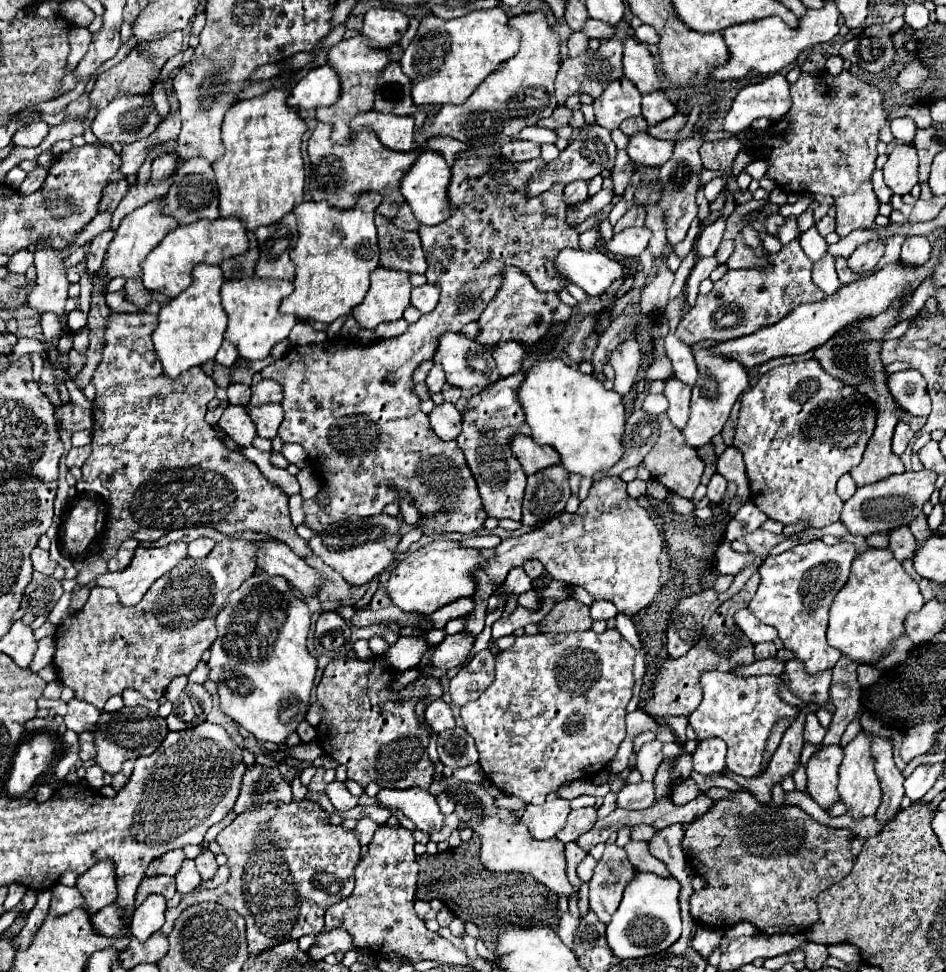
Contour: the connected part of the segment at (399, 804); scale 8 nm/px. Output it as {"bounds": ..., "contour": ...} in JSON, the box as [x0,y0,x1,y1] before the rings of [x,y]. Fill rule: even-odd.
{"bounds":[377,789,443,833],"contour":[[[381,789],[377,795],[377,805],[383,809],[399,809],[405,817],[409,817],[417,829],[429,833],[437,831],[437,827],[443,827],[443,813],[439,811],[439,805],[435,797],[429,791],[423,789]]]}

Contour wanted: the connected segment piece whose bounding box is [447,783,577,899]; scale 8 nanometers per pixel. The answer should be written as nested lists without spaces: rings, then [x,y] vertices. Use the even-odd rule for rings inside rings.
[[[461,783],[457,787],[447,789],[447,797],[457,803],[455,813],[459,815],[461,821],[467,823],[467,827],[479,835],[481,839],[481,863],[487,871],[519,871],[519,873],[529,873],[533,875],[539,883],[549,887],[553,893],[559,897],[571,899],[577,895],[577,889],[569,883],[567,871],[565,871],[565,853],[563,853],[563,843],[553,837],[547,841],[535,839],[525,823],[515,815],[511,809],[503,809],[495,805],[495,799],[483,789],[479,783]]]

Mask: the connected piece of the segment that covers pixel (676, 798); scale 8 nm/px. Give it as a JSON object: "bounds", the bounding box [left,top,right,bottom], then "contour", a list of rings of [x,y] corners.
{"bounds":[672,778,699,805],"contour":[[[687,778],[682,781],[680,785],[674,786],[672,794],[672,802],[675,805],[686,804],[687,801],[693,801],[697,795],[699,795],[699,787],[697,787],[695,781],[692,778]]]}

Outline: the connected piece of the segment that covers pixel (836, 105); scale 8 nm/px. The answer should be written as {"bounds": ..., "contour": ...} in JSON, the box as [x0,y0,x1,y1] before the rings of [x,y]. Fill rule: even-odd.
{"bounds":[745,71,887,235],"contour":[[[829,71],[819,73],[803,73],[791,85],[791,99],[793,105],[779,121],[771,123],[765,131],[753,133],[751,143],[745,145],[749,153],[755,151],[755,159],[765,159],[769,169],[765,173],[767,179],[779,183],[779,187],[787,193],[803,195],[803,193],[821,193],[831,195],[837,207],[837,233],[847,235],[859,227],[871,227],[873,219],[877,217],[879,201],[871,187],[871,173],[875,171],[875,157],[877,157],[877,141],[879,129],[887,123],[885,109],[881,107],[881,93],[875,85],[861,81],[859,77],[851,75],[849,71],[841,71],[839,75],[831,75]]]}

